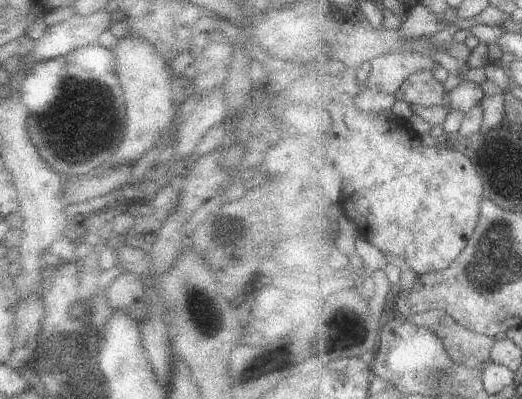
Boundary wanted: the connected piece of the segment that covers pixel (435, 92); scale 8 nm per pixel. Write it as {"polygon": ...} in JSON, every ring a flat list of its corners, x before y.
{"polygon":[[418,70,395,92,395,96,419,107,448,106,452,109,450,90,446,90,443,83,436,78,432,70]]}

